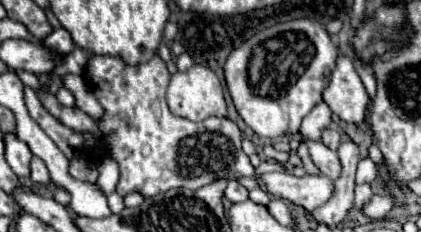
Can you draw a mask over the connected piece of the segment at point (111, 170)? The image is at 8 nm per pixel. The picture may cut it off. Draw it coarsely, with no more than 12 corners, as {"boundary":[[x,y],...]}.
{"boundary":[[116,160],[98,162],[98,182],[104,194],[116,190],[120,178]]}

